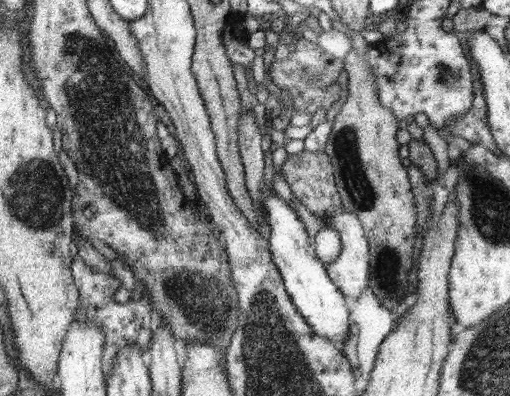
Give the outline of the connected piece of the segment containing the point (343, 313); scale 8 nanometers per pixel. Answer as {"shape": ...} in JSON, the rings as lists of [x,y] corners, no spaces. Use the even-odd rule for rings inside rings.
{"shape":[[[263,187],[263,198],[265,199],[265,212],[269,215],[271,225],[270,235],[266,236],[269,241],[270,251],[273,261],[278,265],[281,277],[284,279],[285,290],[289,292],[294,306],[298,313],[306,319],[316,336],[326,338],[329,341],[336,341],[342,344],[348,337],[348,307],[344,301],[344,295],[340,291],[337,283],[326,275],[326,269],[322,261],[316,257],[310,237],[304,231],[304,223],[298,219],[296,212],[278,198],[276,192],[268,192],[268,188]]]}

